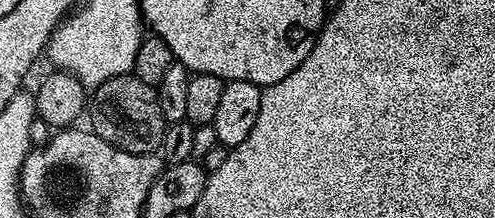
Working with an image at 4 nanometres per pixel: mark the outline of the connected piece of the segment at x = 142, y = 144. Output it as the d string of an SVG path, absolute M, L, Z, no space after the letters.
M134 75L111 77L106 83L95 86L90 97L91 132L96 133L106 143L131 153L156 153L163 143L164 133L170 122L162 115L155 88Z

